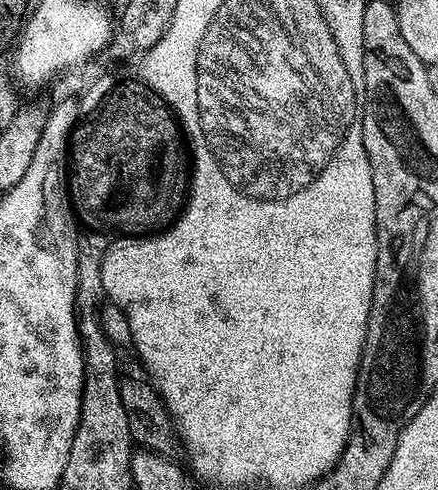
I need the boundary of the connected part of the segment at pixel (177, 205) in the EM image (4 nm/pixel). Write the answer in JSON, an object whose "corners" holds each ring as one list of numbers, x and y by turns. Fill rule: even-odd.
{"corners":[[135,81,112,88,102,108,91,119,85,119,70,132,68,152,68,198,77,222,87,223,91,232,115,231,118,237,149,237,167,230,186,206,192,178,178,116,151,87]]}

